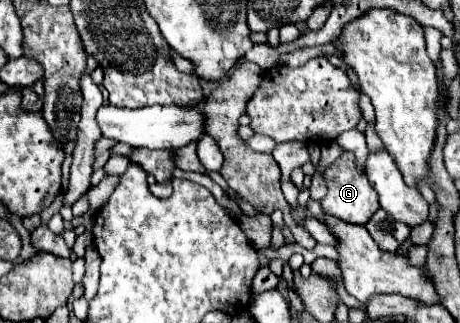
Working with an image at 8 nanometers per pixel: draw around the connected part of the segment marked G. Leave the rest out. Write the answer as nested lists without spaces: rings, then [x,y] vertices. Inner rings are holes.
[[[344,151],[332,165],[328,165],[324,169],[324,181],[328,185],[328,193],[326,197],[320,201],[322,205],[322,211],[326,215],[334,215],[346,223],[354,223],[354,225],[366,225],[370,221],[370,217],[380,209],[380,203],[378,203],[378,193],[376,189],[370,185],[368,177],[366,177],[366,171],[364,169],[358,169],[356,165],[356,159],[354,159],[354,153],[348,153]]]

